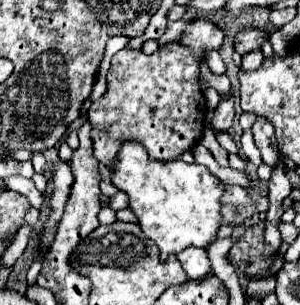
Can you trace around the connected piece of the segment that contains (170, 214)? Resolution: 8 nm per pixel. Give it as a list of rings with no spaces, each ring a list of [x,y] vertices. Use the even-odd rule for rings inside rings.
[[[127,141],[117,155],[113,185],[129,195],[129,207],[135,211],[143,233],[157,243],[163,261],[167,261],[171,253],[177,255],[181,251],[177,259],[181,261],[189,279],[205,279],[211,275],[211,261],[205,247],[217,239],[217,231],[221,227],[221,197],[225,185],[211,175],[207,167],[185,163],[181,159],[161,163],[149,159],[141,143]]]

